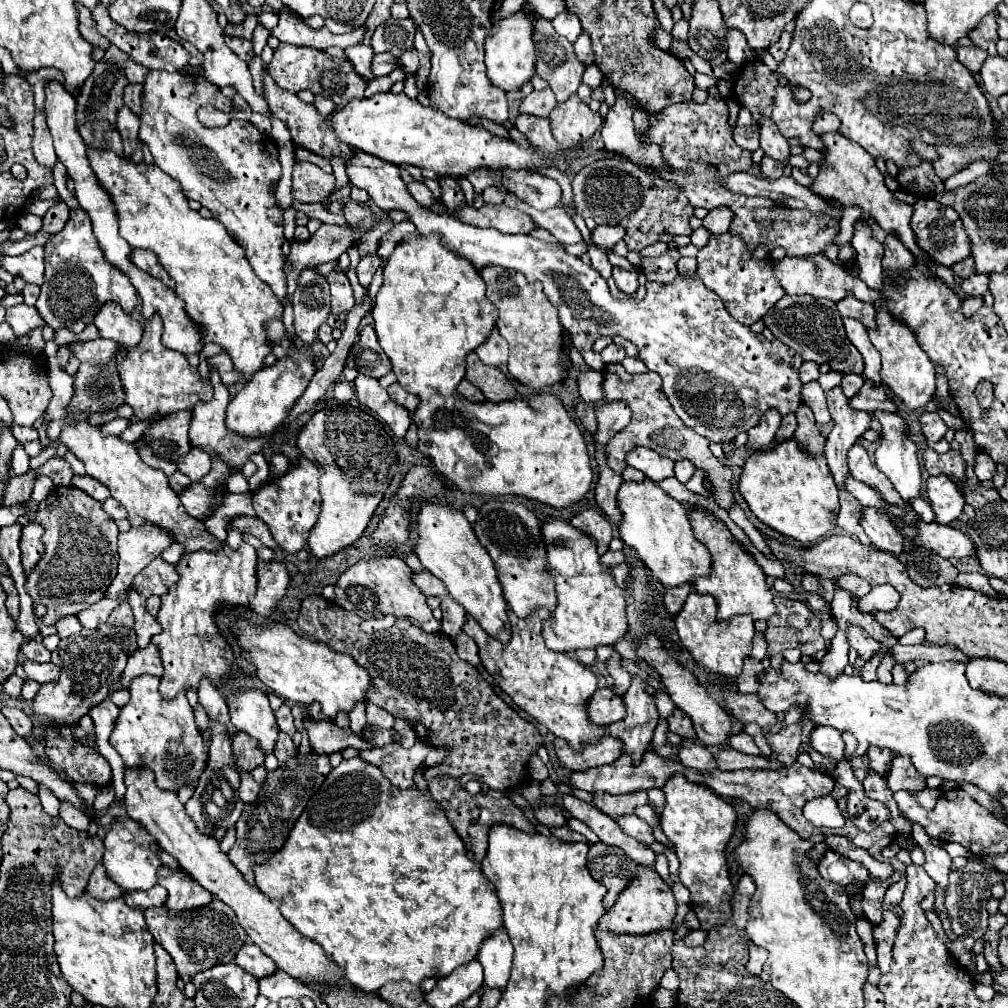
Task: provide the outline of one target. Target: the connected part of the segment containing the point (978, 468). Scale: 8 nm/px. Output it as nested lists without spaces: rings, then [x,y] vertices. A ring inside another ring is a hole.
[[[979,451],[977,457],[975,457],[975,463],[973,463],[973,471],[975,471],[975,475],[977,475],[979,481],[987,481],[995,473],[995,461],[987,453]]]

